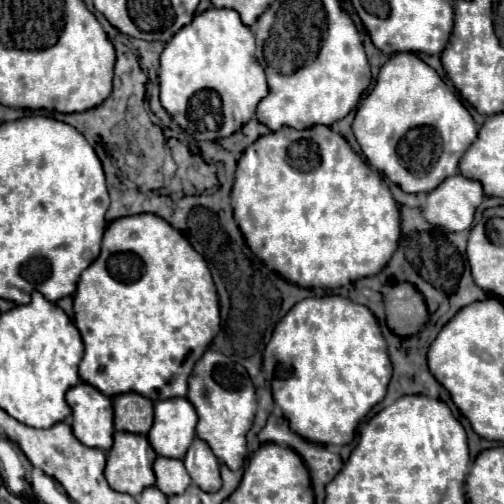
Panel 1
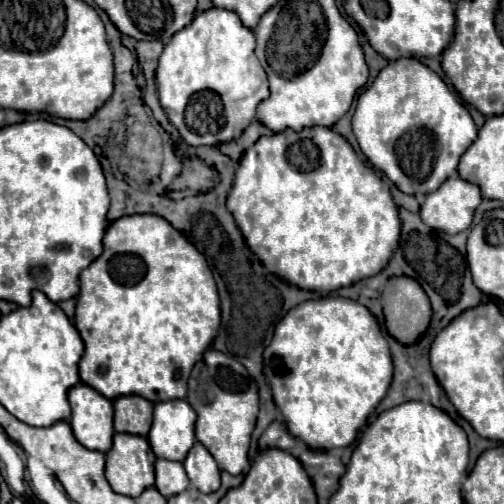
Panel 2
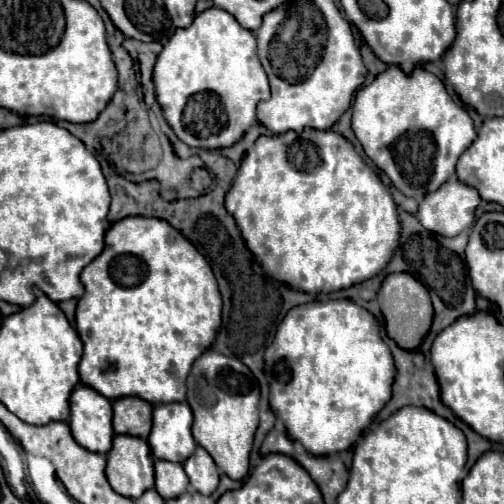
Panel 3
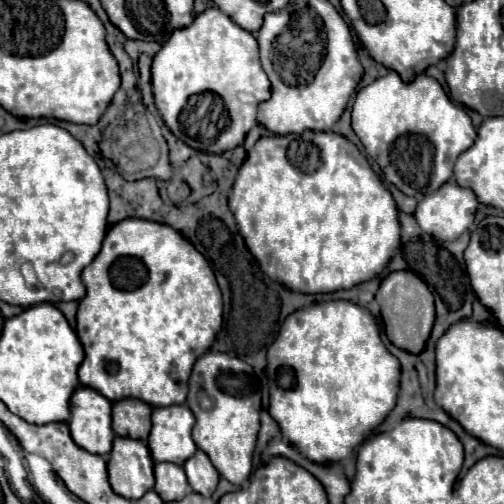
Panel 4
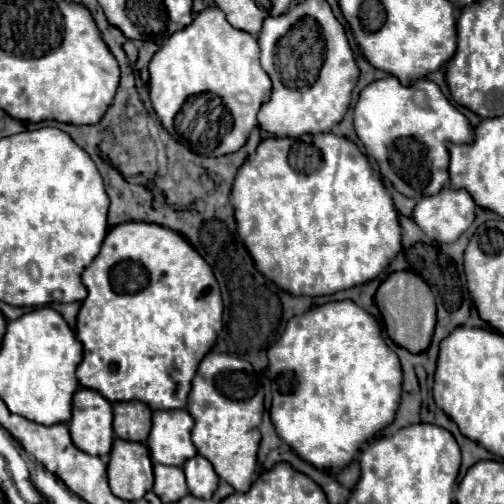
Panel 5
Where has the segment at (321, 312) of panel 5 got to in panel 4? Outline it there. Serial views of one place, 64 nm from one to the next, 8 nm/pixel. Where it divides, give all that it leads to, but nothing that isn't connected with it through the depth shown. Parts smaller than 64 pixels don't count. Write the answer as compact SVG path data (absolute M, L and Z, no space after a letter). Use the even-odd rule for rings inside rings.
M332 300L332 302L324 302L324 304L312 304L308 308L296 310L294 314L290 314L278 334L278 338L274 340L274 344L268 348L268 366L266 366L266 376L270 380L270 416L276 420L276 424L280 426L282 436L294 446L298 448L298 452L302 456L306 456L308 460L316 462L316 464L330 464L330 462L340 462L348 456L354 454L354 450L368 438L368 434L380 426L384 422L384 418L388 416L388 412L394 408L396 398L398 398L398 390L400 390L400 362L394 354L390 354L390 350L384 346L382 338L380 338L380 328L376 318L356 306L354 302L348 300Z

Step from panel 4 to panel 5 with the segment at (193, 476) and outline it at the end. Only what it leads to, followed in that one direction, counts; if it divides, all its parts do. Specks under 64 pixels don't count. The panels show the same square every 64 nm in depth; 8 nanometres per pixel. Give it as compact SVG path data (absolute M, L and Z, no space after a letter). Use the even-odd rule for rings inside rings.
M198 454L192 460L188 460L182 468L184 468L184 474L186 474L190 494L196 496L196 498L210 500L216 486L218 486L218 476L216 476L212 464Z

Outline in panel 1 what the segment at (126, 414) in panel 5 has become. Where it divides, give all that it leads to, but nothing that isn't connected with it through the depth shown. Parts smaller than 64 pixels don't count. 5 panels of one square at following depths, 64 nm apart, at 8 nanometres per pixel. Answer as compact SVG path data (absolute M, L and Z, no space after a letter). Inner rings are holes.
M136 392L114 396L114 426L116 430L146 436L152 426L152 402Z

